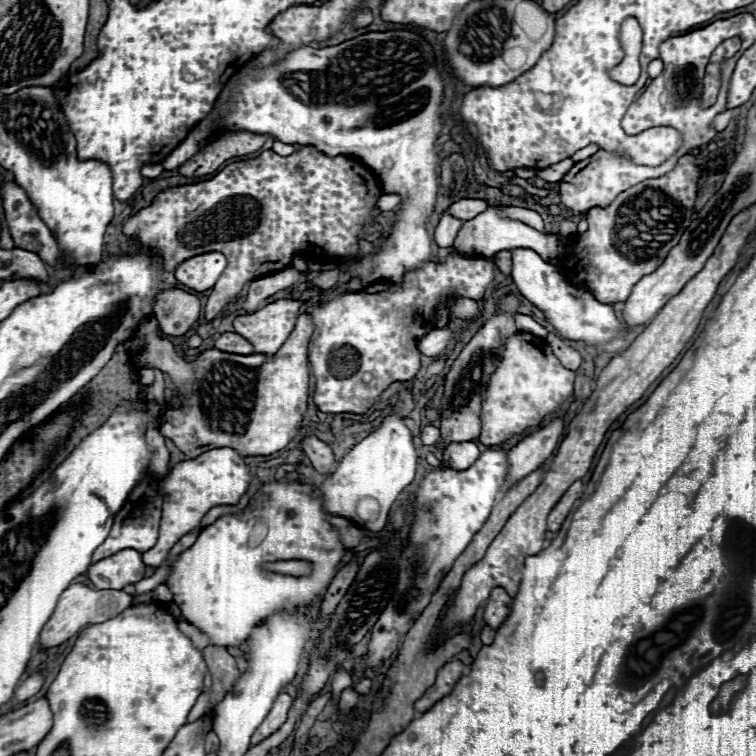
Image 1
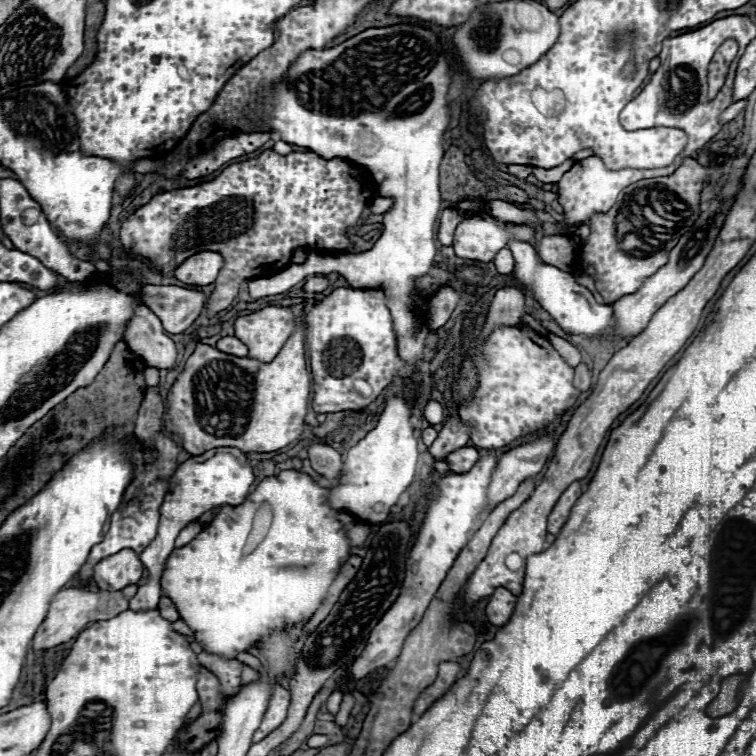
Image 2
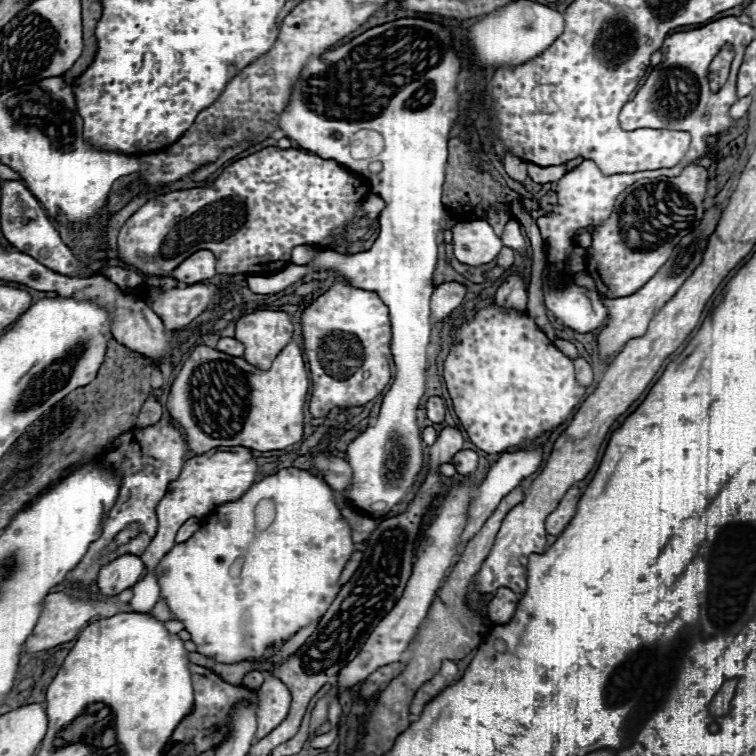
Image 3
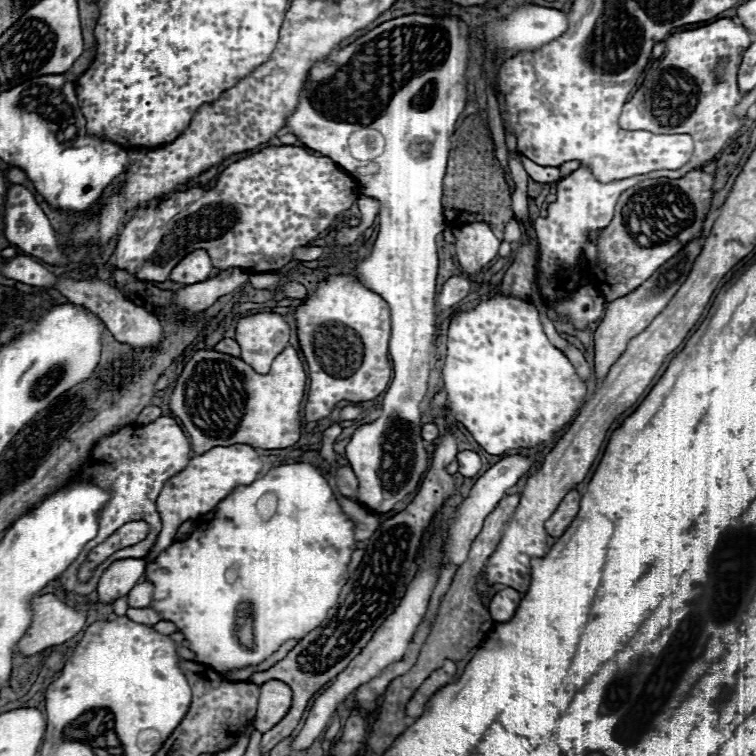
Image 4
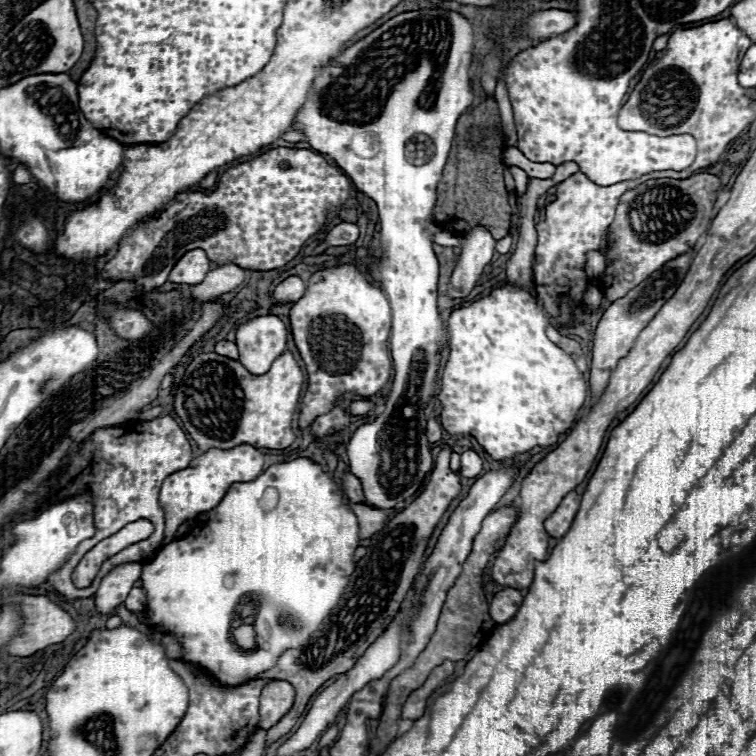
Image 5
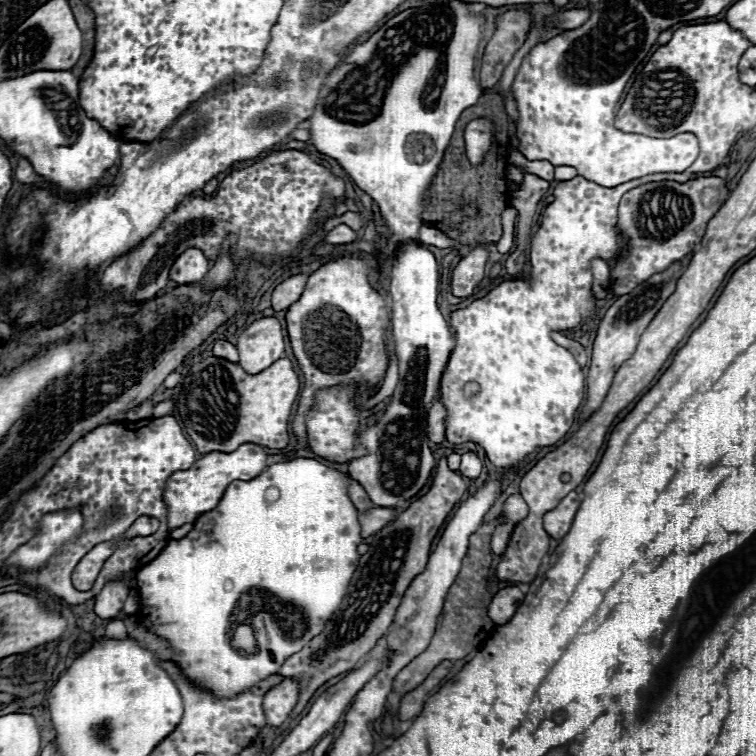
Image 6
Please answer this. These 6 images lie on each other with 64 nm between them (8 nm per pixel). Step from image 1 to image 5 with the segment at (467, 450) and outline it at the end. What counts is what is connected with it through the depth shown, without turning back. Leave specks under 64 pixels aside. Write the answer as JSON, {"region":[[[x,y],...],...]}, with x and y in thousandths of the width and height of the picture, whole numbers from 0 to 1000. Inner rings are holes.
{"region":[[[624,595],[611,598],[608,611],[611,611],[608,627],[616,630],[616,632],[630,632],[630,630],[635,627],[635,622],[638,622],[638,608],[635,608],[635,603],[632,603],[630,598],[624,598]]]}

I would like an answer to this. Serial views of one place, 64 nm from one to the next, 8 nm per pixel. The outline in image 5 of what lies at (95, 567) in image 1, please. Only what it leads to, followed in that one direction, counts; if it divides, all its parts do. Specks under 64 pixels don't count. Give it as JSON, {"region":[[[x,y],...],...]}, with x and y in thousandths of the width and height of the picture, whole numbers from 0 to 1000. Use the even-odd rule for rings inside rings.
{"region":[[[167,743],[148,751],[132,770],[127,783],[127,807],[146,812],[156,799],[161,799],[169,783],[177,778],[177,770],[188,759],[185,743]]]}

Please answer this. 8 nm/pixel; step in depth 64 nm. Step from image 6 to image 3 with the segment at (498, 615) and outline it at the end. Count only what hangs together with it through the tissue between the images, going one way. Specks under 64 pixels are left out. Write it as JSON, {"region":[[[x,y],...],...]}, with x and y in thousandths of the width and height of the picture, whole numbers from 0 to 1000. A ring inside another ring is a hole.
{"region":[[[661,778],[656,783],[656,788],[646,796],[646,815],[653,825],[669,825],[675,823],[680,807],[683,807],[683,799],[685,799],[688,788],[680,786],[675,778]]]}

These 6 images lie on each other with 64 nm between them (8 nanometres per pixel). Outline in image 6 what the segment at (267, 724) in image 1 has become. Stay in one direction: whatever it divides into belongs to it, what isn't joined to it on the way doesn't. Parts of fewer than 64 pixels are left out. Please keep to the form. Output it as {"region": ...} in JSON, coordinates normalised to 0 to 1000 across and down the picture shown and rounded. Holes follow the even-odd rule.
{"region":[[[373,899],[365,910],[357,910],[349,921],[349,944],[354,960],[370,960],[386,942],[394,926],[394,902]]]}

